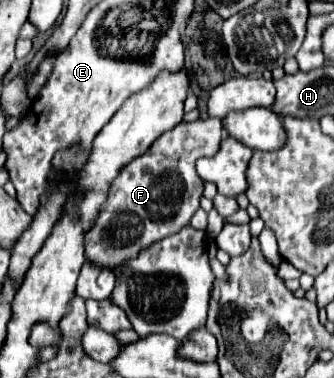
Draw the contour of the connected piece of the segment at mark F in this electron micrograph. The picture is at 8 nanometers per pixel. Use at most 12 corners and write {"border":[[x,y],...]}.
{"border":[[183,120],[123,166],[85,232],[85,260],[117,270],[185,228],[223,140]]}

